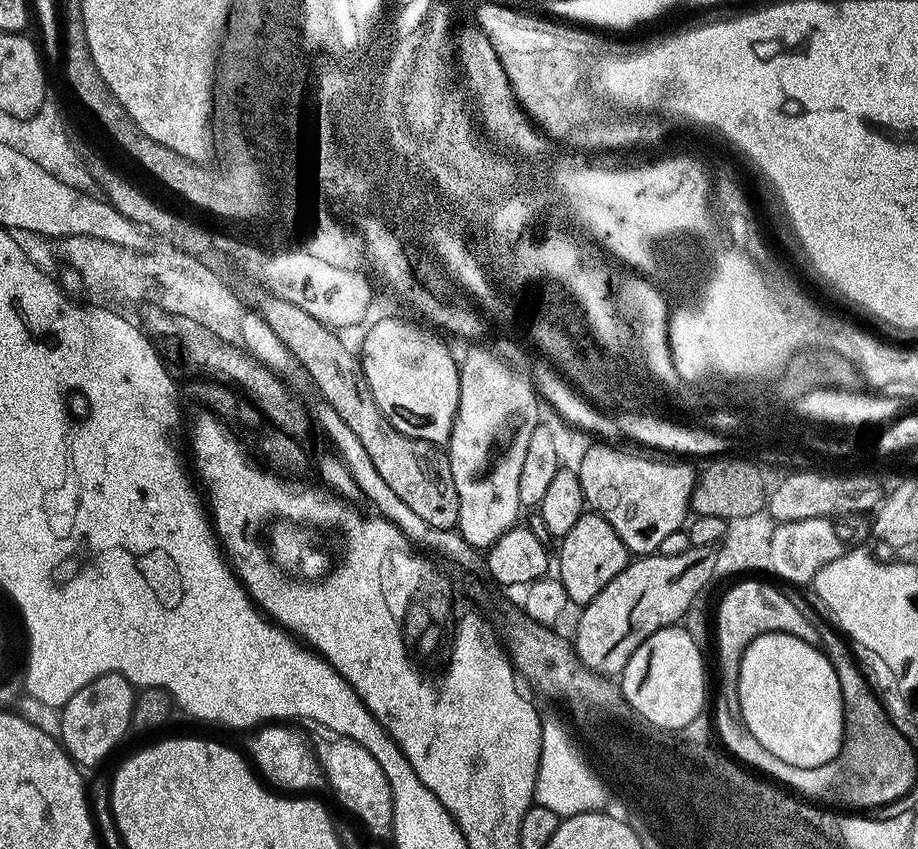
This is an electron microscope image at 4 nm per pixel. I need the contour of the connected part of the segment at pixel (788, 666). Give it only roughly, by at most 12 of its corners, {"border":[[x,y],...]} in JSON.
{"border":[[786,633],[750,642],[739,719],[794,768],[844,742],[838,676]]}

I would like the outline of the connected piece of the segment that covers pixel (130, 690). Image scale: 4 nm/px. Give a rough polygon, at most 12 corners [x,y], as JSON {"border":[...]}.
{"border":[[121,672],[82,686],[59,709],[58,739],[81,769],[102,763],[133,727]]}

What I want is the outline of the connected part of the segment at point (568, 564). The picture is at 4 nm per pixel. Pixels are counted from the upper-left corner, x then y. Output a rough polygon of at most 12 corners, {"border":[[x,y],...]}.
{"border":[[591,510],[559,544],[558,579],[589,604],[630,563]]}

